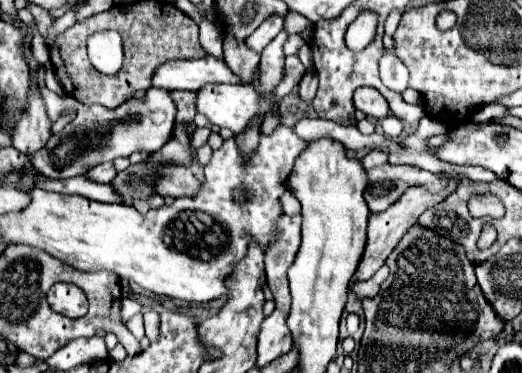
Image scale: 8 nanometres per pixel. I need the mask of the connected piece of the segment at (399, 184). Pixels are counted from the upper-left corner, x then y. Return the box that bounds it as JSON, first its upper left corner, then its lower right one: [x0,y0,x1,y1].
[364,165,448,213]

